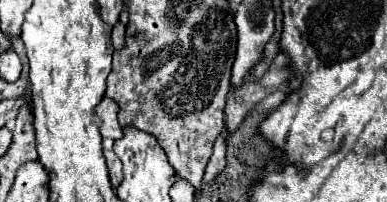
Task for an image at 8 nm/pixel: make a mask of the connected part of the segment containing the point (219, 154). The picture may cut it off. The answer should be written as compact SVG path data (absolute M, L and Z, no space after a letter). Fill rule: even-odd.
M223 129L223 133L217 137L217 143L213 147L213 157L209 159L209 165L205 169L203 183L209 183L209 179L213 179L221 171L221 167L225 167L225 137L227 137L227 131Z

